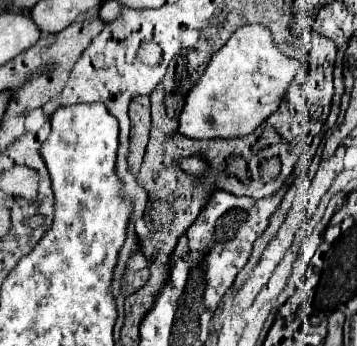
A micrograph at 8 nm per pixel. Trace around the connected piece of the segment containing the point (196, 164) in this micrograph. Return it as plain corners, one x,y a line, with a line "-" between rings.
189,157
189,159
181,161
181,167
183,167
185,171
193,173
193,175
203,175
205,169
207,169
207,165
201,161
201,157

